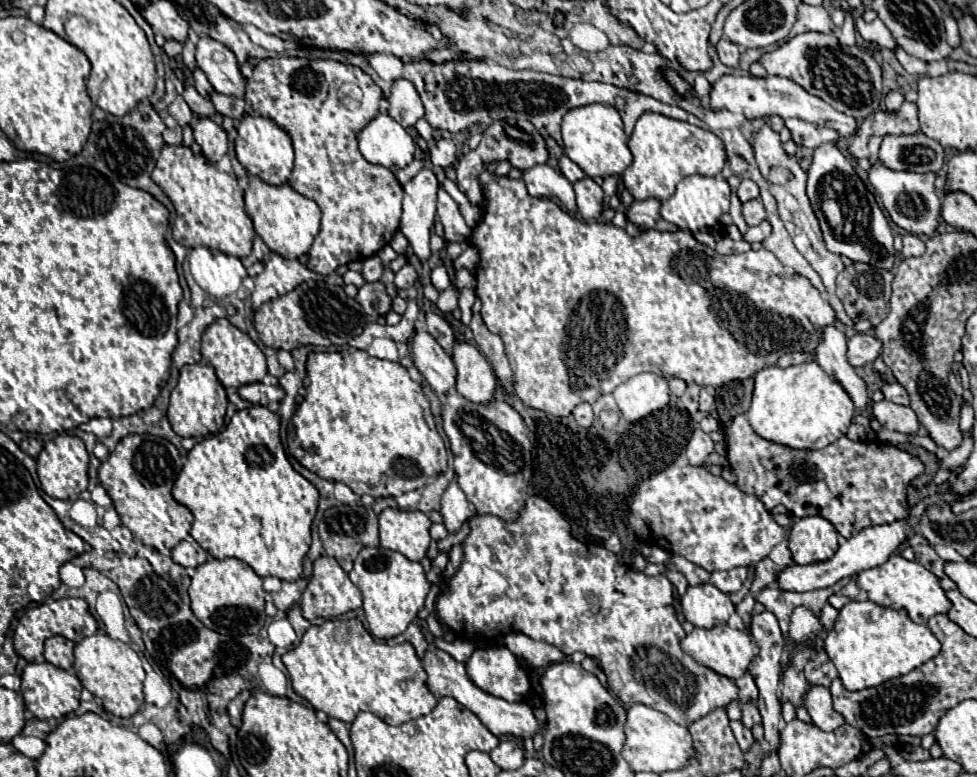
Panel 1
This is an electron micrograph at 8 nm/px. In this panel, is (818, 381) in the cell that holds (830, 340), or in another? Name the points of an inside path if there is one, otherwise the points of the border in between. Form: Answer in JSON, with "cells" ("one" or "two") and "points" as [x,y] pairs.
{"cells":"two","points":[[816,360],[822,367],[822,370],[847,391],[849,397],[853,400],[857,413]]}

